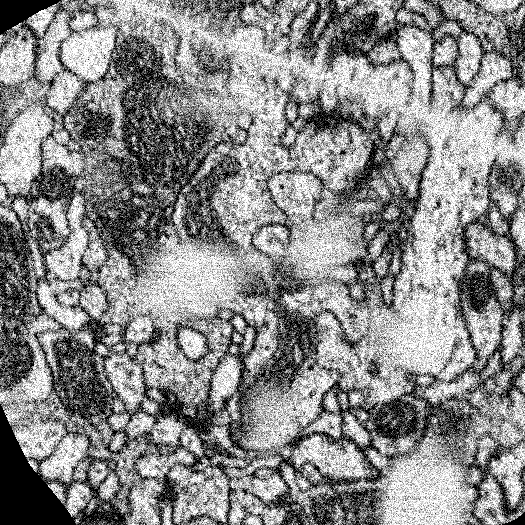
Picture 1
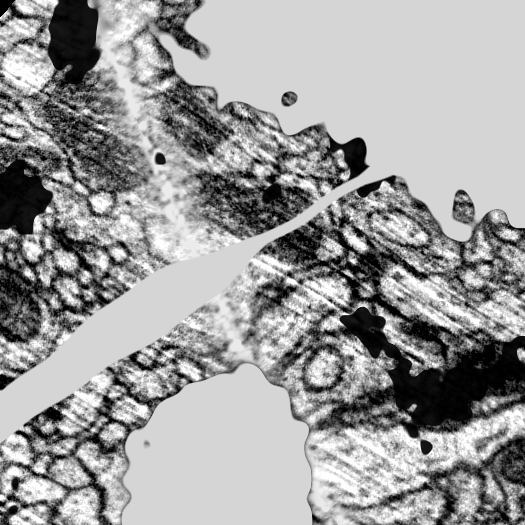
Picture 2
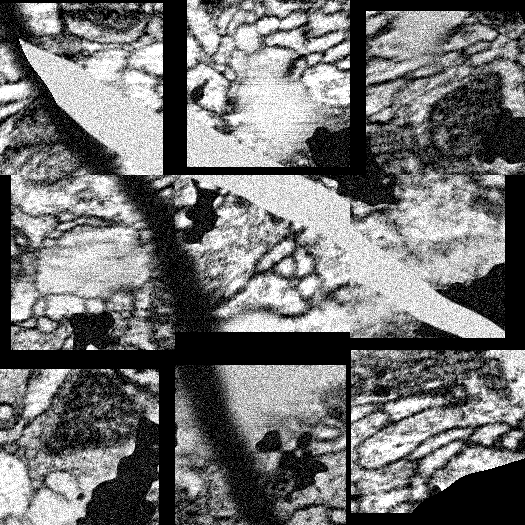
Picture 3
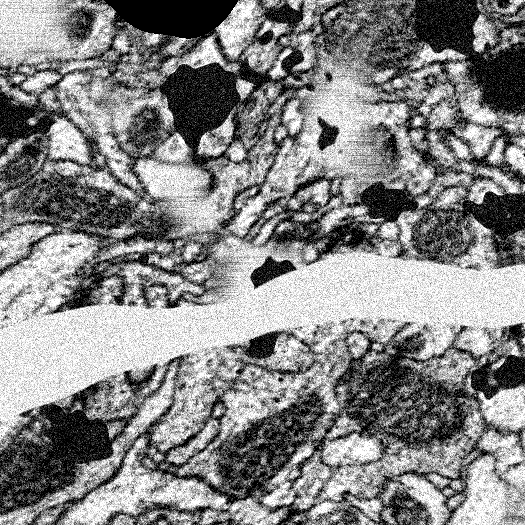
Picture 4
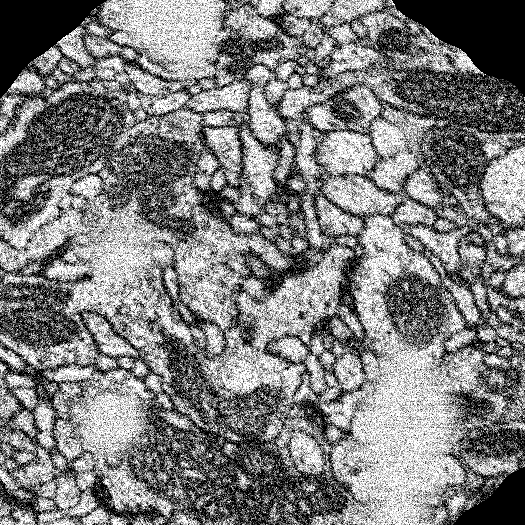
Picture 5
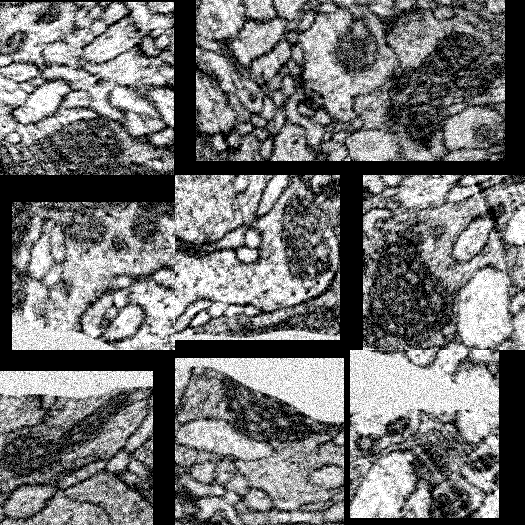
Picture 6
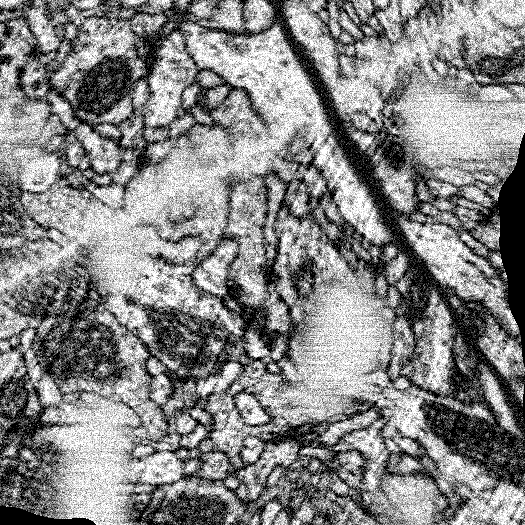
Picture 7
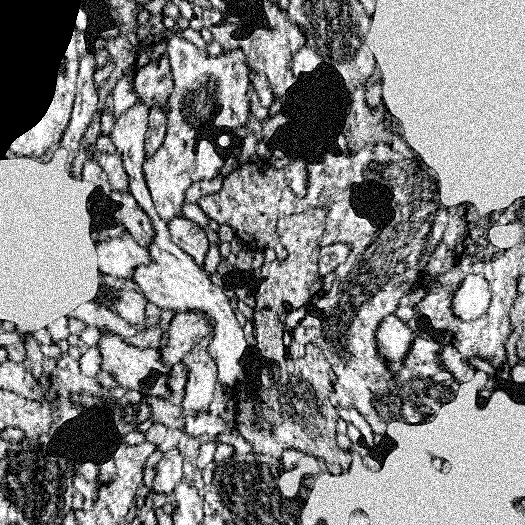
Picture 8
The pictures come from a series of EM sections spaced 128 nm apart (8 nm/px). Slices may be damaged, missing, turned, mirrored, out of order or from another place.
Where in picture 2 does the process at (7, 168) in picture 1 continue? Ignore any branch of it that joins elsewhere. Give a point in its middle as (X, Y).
(123, 17)

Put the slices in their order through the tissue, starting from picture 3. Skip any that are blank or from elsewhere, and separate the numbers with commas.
3, 6, 5, 8, 1, 7, 2, 4

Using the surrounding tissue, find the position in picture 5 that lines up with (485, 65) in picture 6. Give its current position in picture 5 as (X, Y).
(496, 428)

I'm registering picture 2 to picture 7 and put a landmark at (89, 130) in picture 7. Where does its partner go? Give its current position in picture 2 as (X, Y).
(34, 283)

